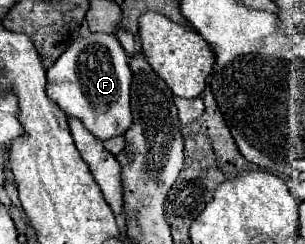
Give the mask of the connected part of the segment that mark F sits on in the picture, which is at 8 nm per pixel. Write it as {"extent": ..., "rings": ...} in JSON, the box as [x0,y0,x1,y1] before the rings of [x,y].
{"extent":[46,33,132,141],"rings":[[[90,33],[78,37],[48,69],[46,93],[64,113],[78,117],[90,133],[106,141],[114,135],[124,135],[130,127],[130,81],[132,71],[128,67],[128,55],[116,35]]]}

